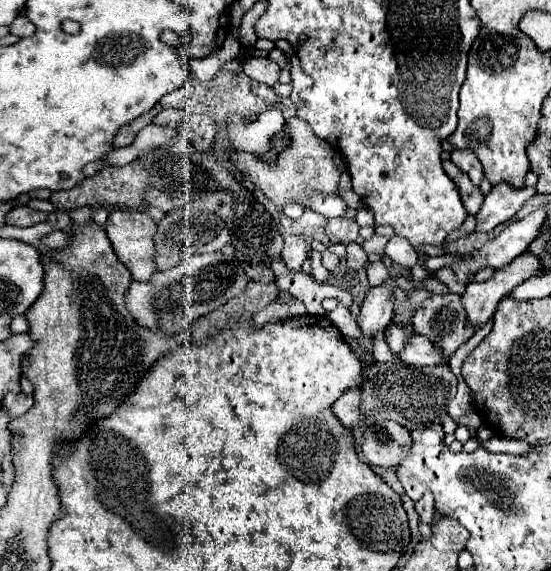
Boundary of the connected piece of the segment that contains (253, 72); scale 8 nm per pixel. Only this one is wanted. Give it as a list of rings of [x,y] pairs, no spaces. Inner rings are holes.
[[[250,56],[242,62],[242,70],[250,80],[258,80],[258,82],[264,82],[266,86],[274,86],[278,82],[280,66],[270,58]]]

